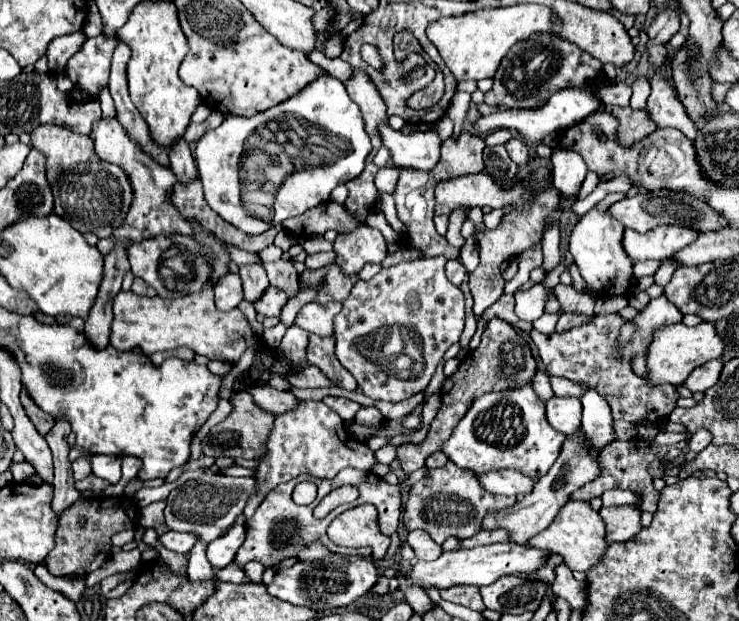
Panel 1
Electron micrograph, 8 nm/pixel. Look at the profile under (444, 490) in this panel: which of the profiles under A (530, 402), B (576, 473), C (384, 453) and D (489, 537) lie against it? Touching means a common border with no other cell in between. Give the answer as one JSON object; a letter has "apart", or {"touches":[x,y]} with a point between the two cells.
{"A":{"touches":[462,467]},"B":{"touches":[492,511]},"C":"apart","D":{"touches":[471,536]}}

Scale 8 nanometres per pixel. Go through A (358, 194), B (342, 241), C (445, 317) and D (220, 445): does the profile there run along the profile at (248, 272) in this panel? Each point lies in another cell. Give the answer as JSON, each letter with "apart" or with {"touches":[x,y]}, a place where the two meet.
{"A":"apart","B":"apart","C":"apart","D":"apart"}

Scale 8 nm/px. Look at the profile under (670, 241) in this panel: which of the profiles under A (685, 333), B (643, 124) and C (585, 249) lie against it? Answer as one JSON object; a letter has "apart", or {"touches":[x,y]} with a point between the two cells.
{"A":"apart","B":"apart","C":{"touches":[623,248]}}

